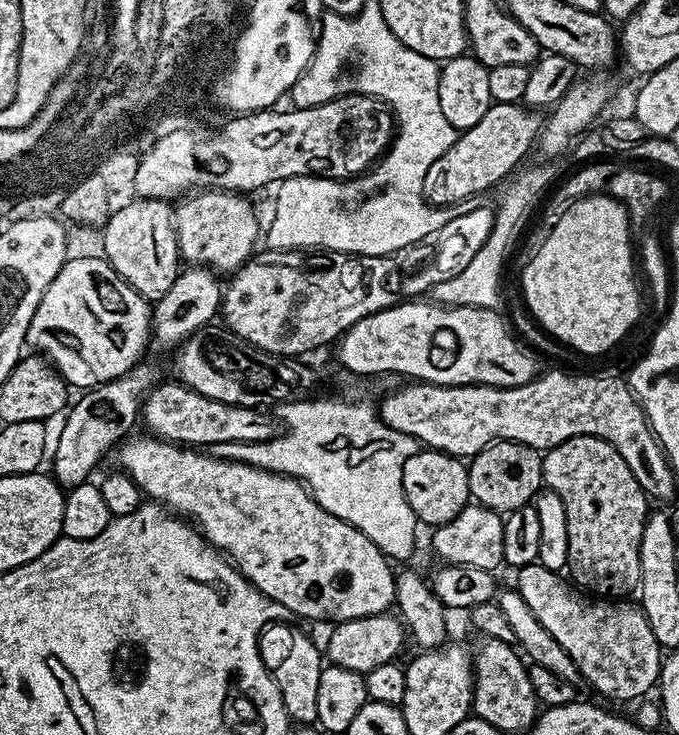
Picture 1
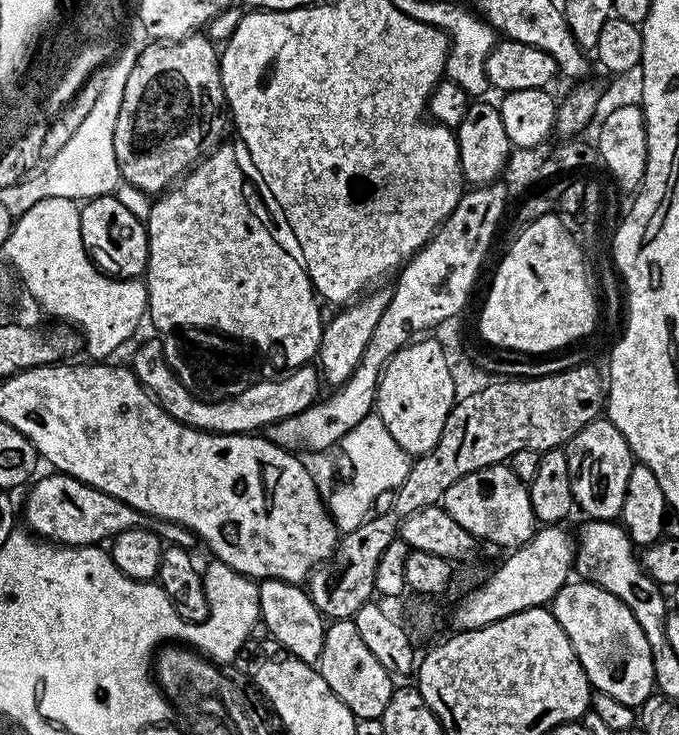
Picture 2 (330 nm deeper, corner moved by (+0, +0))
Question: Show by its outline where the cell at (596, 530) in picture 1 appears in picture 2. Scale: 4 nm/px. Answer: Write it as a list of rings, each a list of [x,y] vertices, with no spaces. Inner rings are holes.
[[[606,418],[592,420],[585,428],[578,430],[578,434],[566,445],[568,461],[570,462],[570,478],[576,499],[576,508],[585,512],[585,517],[594,520],[615,521],[622,510],[622,502],[626,498],[626,482],[630,482],[630,470],[634,457],[626,438]]]

